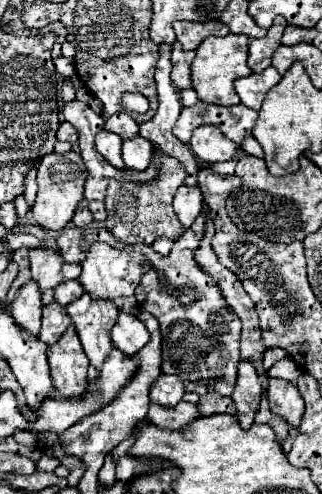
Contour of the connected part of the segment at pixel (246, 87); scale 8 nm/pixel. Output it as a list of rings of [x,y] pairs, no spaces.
[[[269,66],[259,74],[237,78],[235,80],[235,90],[237,90],[239,98],[241,98],[241,104],[245,104],[247,108],[259,110],[267,90],[271,90],[279,80],[281,80],[279,72],[273,66]]]

